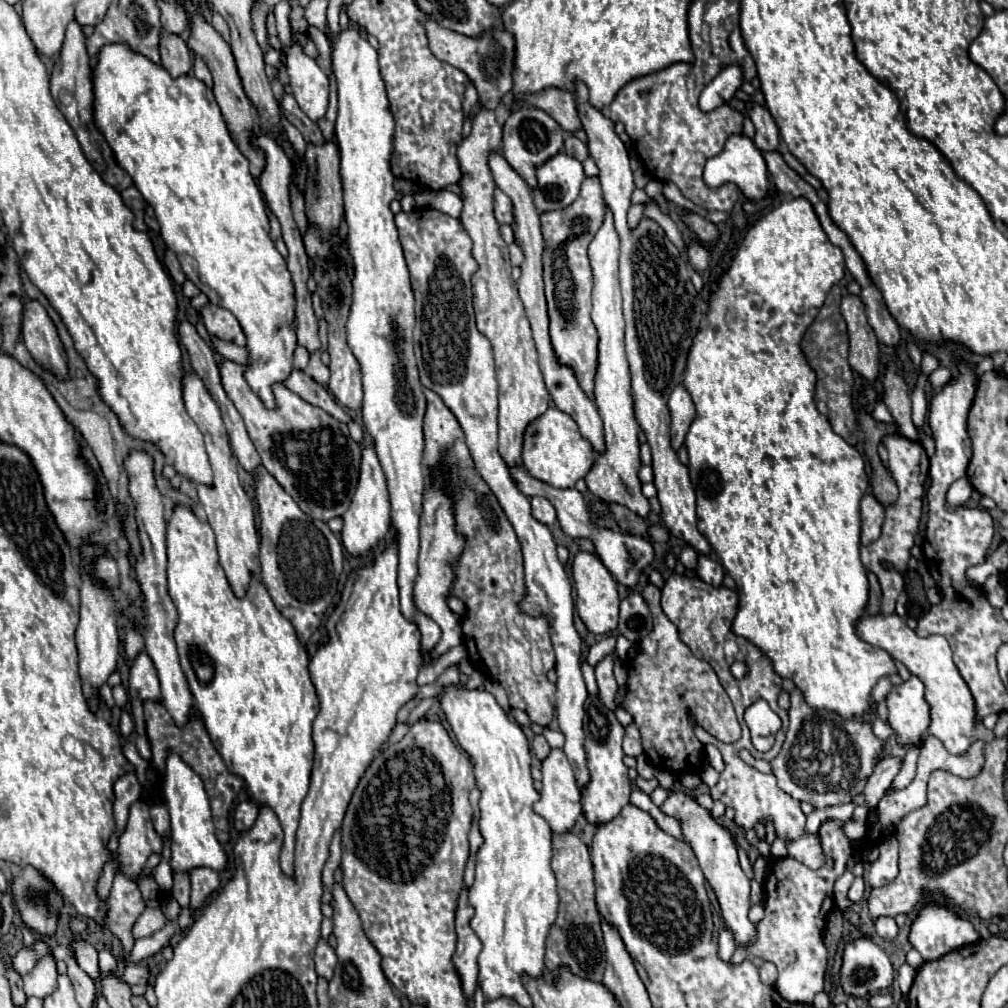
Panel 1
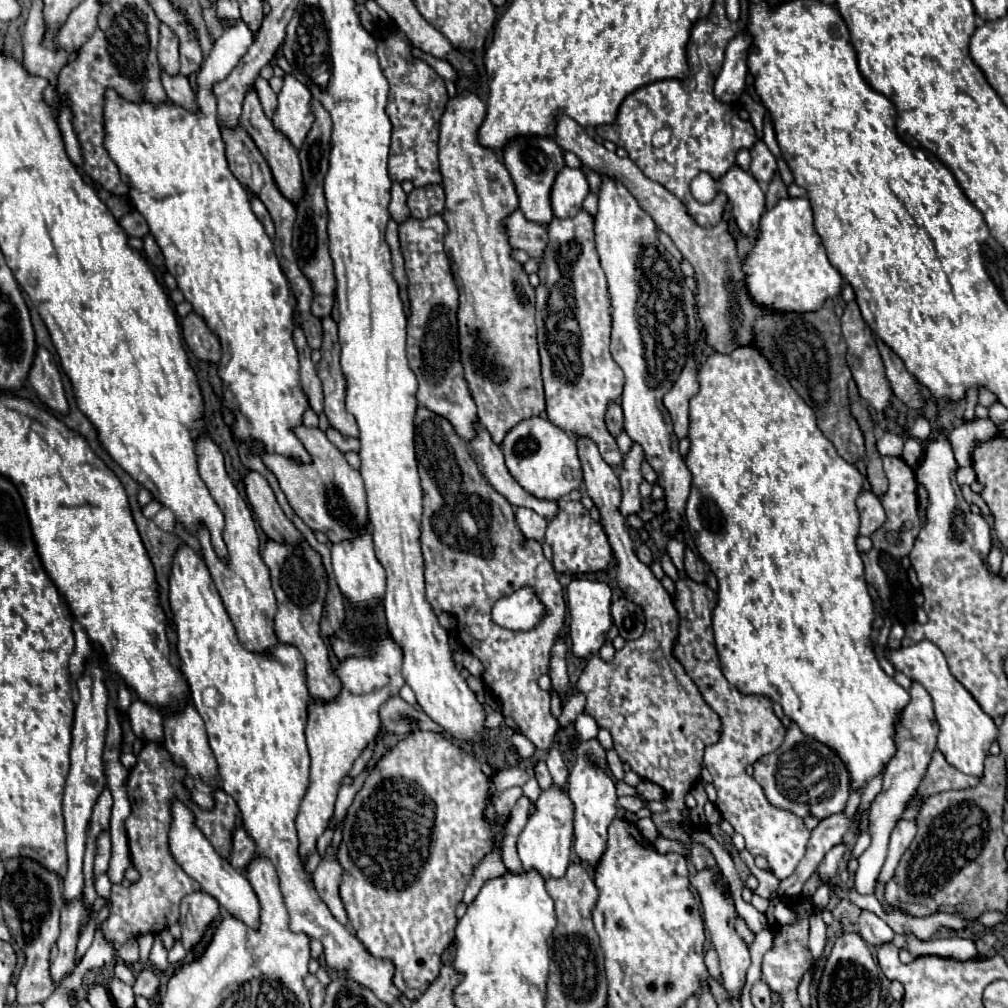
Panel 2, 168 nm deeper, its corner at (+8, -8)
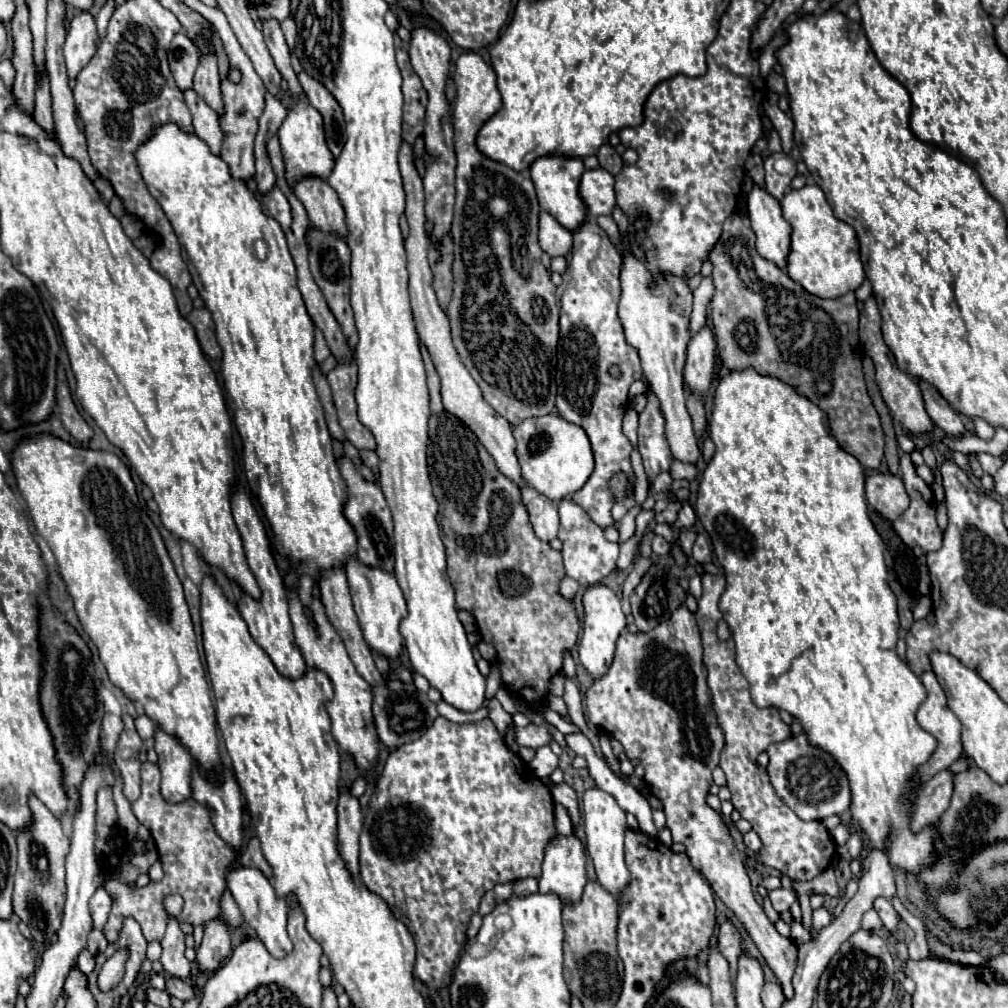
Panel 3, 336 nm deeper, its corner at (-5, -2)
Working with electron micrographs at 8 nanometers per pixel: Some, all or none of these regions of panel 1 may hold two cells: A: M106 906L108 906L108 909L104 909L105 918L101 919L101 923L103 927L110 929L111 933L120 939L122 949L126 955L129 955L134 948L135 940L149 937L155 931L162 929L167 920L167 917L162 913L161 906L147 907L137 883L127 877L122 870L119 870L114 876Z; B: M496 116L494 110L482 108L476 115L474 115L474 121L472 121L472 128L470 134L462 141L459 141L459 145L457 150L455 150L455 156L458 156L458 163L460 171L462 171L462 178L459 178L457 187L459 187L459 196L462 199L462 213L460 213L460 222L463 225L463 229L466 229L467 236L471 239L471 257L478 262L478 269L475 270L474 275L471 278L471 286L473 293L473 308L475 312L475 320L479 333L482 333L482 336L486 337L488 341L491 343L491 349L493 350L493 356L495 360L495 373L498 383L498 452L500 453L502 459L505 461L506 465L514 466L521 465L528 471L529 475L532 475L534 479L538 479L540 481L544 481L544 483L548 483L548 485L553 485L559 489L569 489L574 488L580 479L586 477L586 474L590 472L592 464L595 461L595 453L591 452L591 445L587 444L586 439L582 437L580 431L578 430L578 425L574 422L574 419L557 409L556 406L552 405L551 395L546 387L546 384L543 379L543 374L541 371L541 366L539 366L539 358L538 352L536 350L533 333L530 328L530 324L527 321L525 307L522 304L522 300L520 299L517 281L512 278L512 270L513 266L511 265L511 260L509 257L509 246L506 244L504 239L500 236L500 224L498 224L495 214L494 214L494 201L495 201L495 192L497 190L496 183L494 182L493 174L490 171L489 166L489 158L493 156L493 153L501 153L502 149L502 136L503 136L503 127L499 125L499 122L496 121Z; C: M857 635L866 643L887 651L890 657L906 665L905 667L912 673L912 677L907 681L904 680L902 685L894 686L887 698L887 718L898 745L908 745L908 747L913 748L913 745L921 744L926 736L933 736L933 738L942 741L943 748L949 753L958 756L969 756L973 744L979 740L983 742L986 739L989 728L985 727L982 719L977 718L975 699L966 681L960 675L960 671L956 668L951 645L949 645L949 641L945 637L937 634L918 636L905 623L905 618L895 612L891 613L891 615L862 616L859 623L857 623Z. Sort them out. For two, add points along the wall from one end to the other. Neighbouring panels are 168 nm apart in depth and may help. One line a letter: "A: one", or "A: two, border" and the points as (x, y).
A: two, border (147, 907), (131, 927), (132, 936), (135, 939)
B: two, border (551, 404), (523, 431), (520, 455), (521, 464)
C: two, border (912, 676), (915, 675), (925, 687), (924, 697), (929, 706), (930, 718), (927, 735)

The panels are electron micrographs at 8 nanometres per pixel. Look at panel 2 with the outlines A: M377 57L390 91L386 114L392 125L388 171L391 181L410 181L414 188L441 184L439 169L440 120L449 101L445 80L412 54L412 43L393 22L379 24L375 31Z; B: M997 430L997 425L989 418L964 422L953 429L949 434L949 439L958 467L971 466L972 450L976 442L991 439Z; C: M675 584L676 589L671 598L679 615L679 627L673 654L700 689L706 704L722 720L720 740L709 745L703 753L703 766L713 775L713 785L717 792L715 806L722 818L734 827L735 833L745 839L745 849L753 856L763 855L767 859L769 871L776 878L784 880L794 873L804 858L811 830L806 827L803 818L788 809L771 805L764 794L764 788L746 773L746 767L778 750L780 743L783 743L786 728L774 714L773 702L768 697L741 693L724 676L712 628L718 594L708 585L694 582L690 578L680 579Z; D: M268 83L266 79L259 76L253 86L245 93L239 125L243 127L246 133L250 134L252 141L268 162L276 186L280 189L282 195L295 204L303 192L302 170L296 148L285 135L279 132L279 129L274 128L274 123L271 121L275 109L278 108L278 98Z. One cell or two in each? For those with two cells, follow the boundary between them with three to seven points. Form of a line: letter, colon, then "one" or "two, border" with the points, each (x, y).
A: one
B: one
C: one
D: two, border (252, 87), (257, 93), (263, 112), (270, 118)

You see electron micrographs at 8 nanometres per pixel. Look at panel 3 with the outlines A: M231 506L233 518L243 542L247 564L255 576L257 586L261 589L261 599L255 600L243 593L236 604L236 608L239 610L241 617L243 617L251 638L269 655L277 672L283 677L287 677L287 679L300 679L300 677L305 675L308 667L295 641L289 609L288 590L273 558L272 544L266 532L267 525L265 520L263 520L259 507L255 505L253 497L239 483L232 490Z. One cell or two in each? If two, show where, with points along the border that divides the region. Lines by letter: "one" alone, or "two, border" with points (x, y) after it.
A: one

